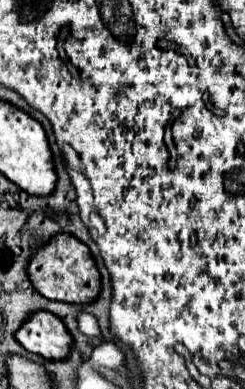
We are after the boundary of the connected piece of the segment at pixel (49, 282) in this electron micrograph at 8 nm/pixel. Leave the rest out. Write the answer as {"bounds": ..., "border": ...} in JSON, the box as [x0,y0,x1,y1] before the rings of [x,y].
{"bounds":[26,232,100,304],"border":[[[60,232],[52,236],[44,246],[40,246],[26,266],[28,278],[32,286],[44,296],[60,302],[74,302],[74,304],[86,304],[88,300],[94,300],[100,292],[100,274],[96,270],[96,264],[92,260],[90,250],[76,240],[74,236]]]}

